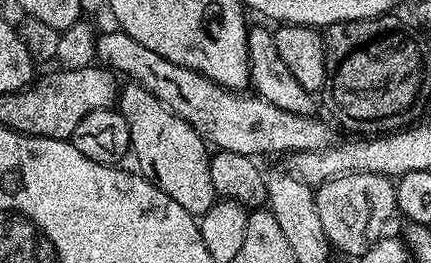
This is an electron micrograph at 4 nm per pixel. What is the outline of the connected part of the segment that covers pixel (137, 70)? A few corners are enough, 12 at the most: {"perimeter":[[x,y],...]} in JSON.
{"perimeter":[[111,28],[97,61],[148,88],[218,150],[288,156],[335,145],[284,112],[164,60]]}

